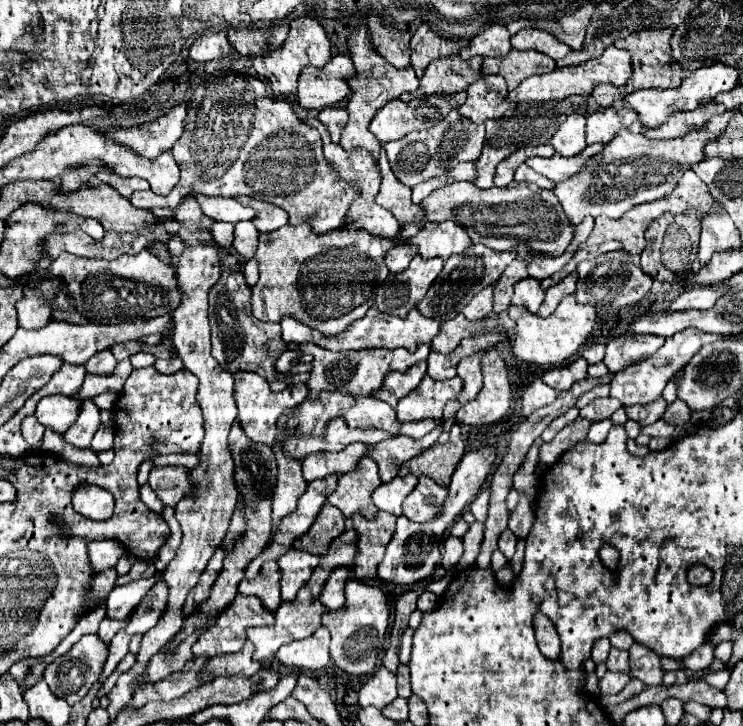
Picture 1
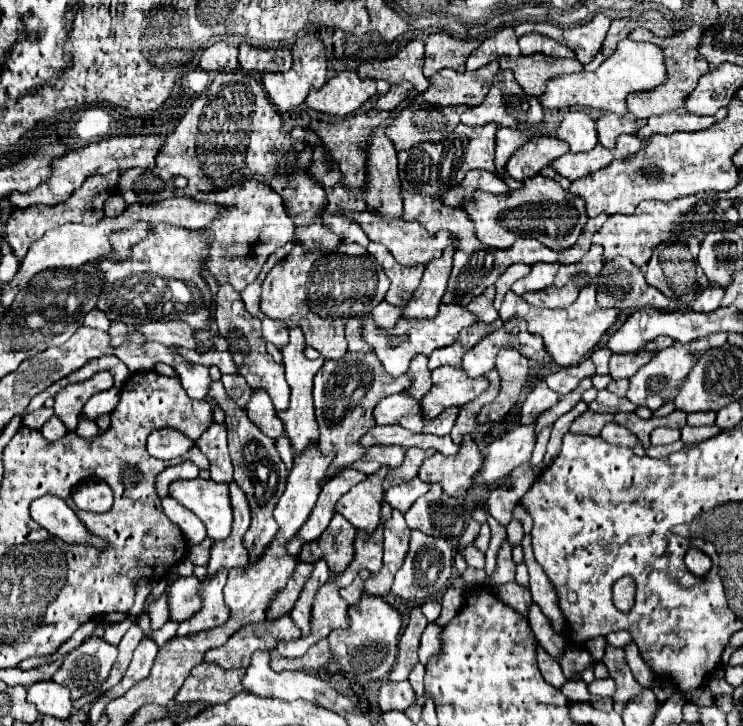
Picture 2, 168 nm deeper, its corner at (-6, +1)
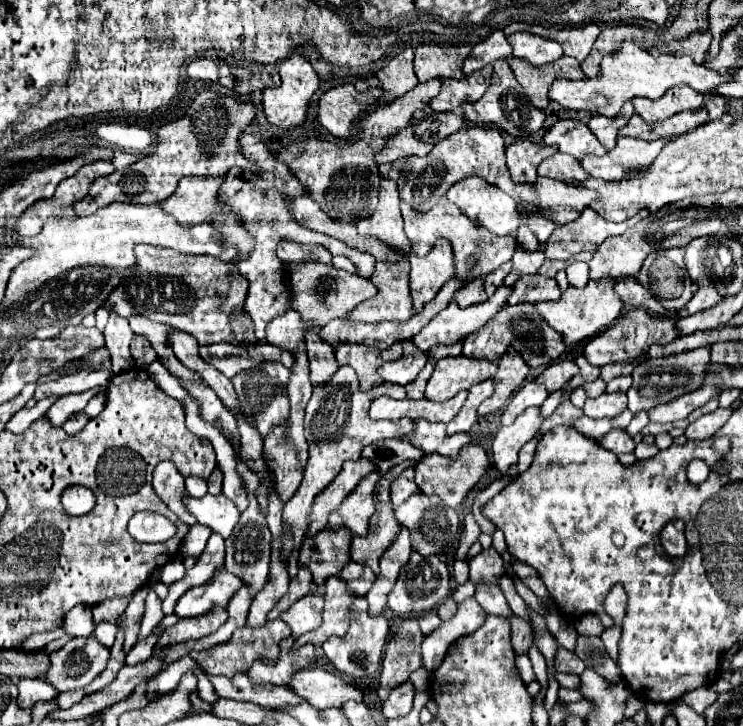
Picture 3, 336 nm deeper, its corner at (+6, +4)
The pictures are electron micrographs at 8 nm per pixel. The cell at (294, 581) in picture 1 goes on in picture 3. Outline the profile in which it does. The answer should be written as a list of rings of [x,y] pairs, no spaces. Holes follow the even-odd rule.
[[[312,584],[312,590],[314,590],[312,596],[304,596],[296,604],[292,604],[292,608],[288,612],[284,612],[280,616],[290,626],[292,638],[298,638],[310,630],[316,630],[322,624],[324,600],[322,600],[320,588],[316,584]]]

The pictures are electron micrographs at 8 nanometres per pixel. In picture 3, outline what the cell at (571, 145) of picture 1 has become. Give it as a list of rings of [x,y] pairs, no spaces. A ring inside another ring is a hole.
[[[560,120],[556,122],[546,134],[544,134],[544,144],[548,146],[558,146],[560,152],[570,154],[578,160],[582,160],[588,154],[594,156],[604,156],[606,148],[592,136],[590,128],[584,122],[578,120]]]

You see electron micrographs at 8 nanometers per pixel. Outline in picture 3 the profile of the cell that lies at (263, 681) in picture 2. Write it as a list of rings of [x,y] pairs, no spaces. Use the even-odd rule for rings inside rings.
[[[322,668],[316,670],[300,670],[292,676],[290,686],[296,690],[298,696],[302,696],[312,706],[324,710],[324,708],[342,708],[344,702],[354,700],[362,702],[362,692],[346,682],[342,676],[326,672]]]

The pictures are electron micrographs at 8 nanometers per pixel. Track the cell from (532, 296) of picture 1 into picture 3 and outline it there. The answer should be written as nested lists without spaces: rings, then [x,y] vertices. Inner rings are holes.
[[[518,246],[512,256],[512,264],[514,264],[512,272],[506,276],[504,284],[514,284],[520,276],[526,276],[526,274],[536,274],[538,268],[542,266],[544,258],[546,258],[544,252],[526,252]]]

